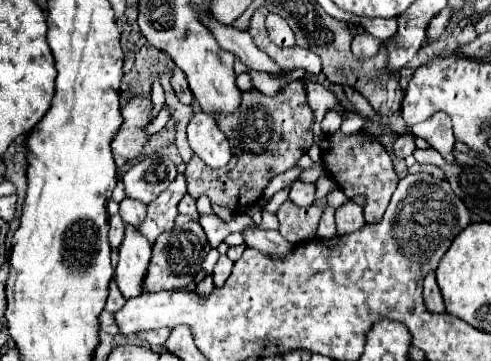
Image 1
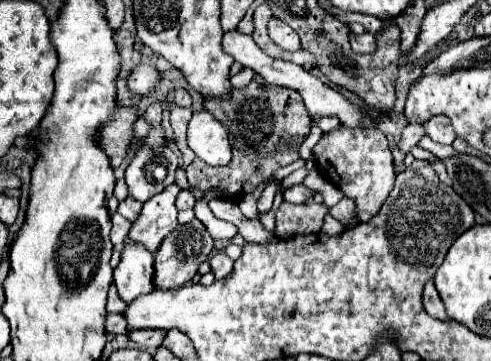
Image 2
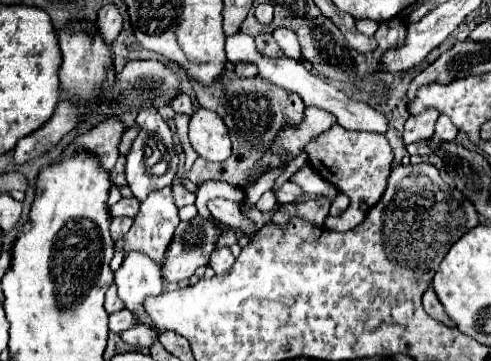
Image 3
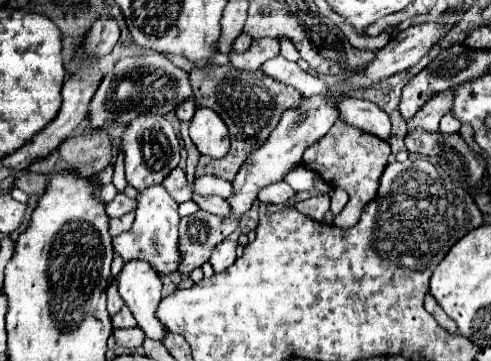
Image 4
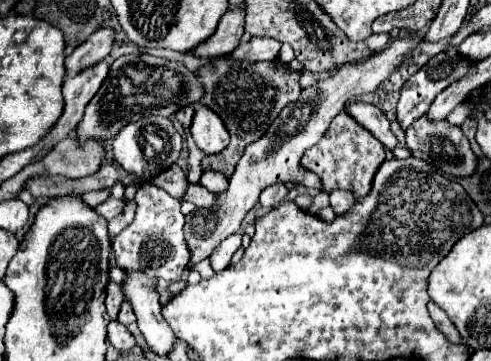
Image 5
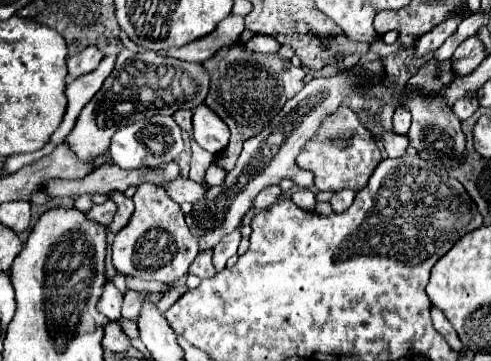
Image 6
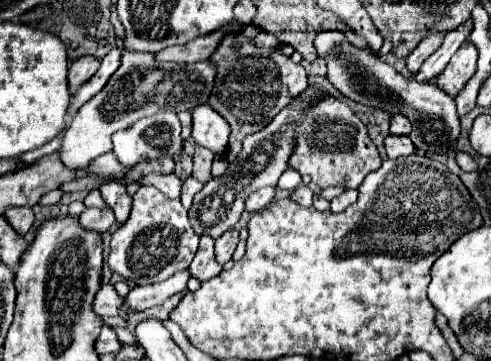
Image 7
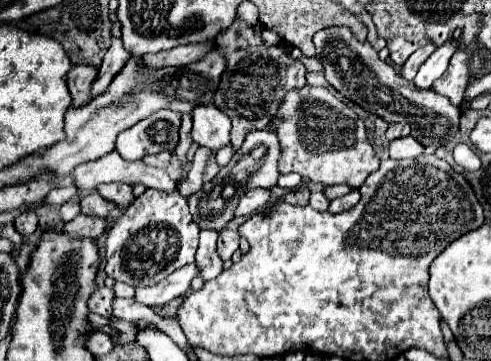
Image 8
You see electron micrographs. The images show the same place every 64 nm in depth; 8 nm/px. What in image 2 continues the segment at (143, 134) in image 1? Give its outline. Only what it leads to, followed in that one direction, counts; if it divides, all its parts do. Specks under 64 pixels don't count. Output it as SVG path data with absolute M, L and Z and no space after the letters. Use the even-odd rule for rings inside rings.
M136 106L118 108L114 112L114 120L108 122L100 132L100 144L104 152L110 156L112 168L118 168L126 154L134 148L134 122L136 122Z

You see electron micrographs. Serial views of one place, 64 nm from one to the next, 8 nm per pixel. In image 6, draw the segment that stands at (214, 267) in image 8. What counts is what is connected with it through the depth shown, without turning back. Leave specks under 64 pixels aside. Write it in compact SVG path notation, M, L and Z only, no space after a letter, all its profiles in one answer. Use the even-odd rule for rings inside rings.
M204 252L202 256L198 256L192 264L190 264L190 274L196 274L200 278L210 278L214 274L214 266L212 266L212 252Z

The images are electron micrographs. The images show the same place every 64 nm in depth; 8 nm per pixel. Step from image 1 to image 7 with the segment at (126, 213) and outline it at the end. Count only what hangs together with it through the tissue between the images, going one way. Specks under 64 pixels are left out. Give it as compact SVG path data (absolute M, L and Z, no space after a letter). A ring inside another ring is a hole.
M110 206L106 208L86 208L80 214L80 220L84 224L84 228L94 228L98 232L106 232L112 224L114 224L114 212Z

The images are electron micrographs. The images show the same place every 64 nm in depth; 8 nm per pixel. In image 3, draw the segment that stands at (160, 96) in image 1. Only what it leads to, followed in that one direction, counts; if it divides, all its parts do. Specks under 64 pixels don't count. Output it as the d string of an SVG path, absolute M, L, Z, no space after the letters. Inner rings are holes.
M142 108L136 122L140 124L140 134L138 138L134 140L130 152L128 152L128 162L126 162L126 182L134 194L136 200L144 200L148 196L148 192L156 192L160 188L166 188L172 184L176 172L178 172L178 154L176 154L176 148L174 148L174 142L172 142L172 132L168 128L168 124L162 120L162 116L158 114L156 108ZM160 162L166 162L166 172L156 176L152 172L152 166L160 164Z

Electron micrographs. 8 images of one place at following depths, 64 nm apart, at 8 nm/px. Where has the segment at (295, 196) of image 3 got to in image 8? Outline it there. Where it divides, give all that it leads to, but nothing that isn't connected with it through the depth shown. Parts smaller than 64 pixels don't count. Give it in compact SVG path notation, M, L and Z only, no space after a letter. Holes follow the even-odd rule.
M256 188L256 190L248 190L240 202L238 202L238 208L236 208L236 214L238 216L250 216L252 212L258 212L262 210L270 200L270 190L266 188Z

